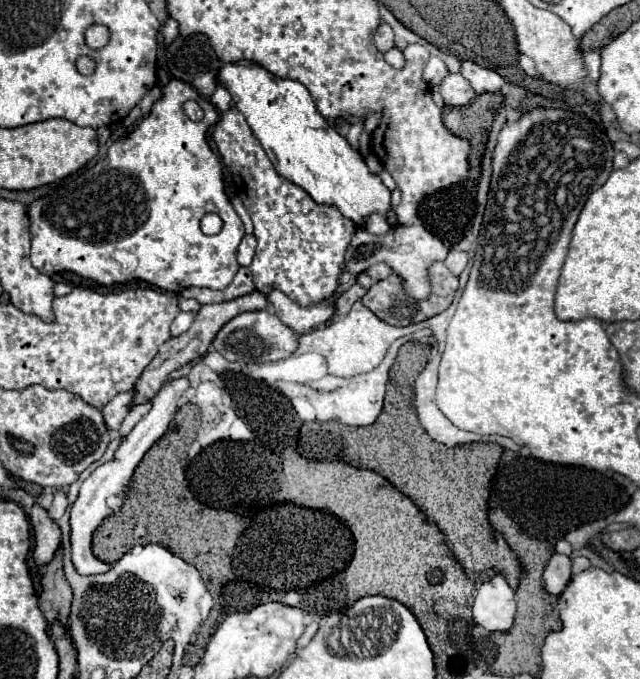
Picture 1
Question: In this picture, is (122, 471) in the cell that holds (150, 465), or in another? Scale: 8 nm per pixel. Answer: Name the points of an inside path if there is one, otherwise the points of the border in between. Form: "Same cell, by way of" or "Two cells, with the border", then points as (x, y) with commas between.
Two cells, with the border (127, 486), (137, 466), (149, 451), (149, 448), (155, 442), (161, 440), (166, 431), (168, 431), (171, 420), (175, 417), (180, 405)

